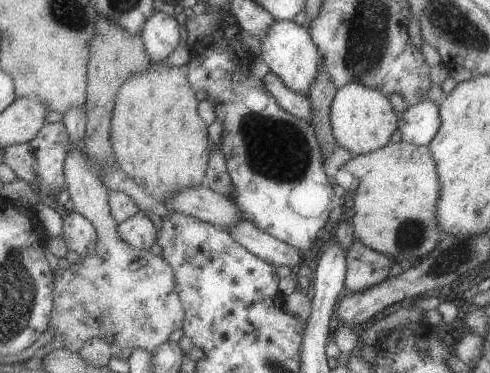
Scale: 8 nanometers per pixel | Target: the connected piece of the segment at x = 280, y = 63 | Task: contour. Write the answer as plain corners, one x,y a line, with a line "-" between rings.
293,20
276,21
270,25
260,42
262,44
260,56
269,66
270,71
278,75
294,92
309,96
311,84
314,84
318,76
323,56
314,44
307,26
297,25

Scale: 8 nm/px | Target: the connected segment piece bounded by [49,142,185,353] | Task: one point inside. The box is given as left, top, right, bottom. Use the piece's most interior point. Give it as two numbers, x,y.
128,297

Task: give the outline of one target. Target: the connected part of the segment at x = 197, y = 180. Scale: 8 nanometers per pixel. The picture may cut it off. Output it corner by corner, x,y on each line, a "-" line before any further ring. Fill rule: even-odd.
152,61
150,66
142,73
135,73
120,87
111,118
111,141
116,164
122,172
150,196
167,204
176,193
205,184
211,142
208,141
208,126
198,115
200,101
188,82
184,65
172,66
165,61

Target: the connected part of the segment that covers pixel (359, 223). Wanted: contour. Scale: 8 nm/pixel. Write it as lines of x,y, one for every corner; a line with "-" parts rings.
404,140
396,143
390,141
386,146
383,146
378,150
369,152
368,154
358,155
350,159
342,166
342,170
354,174
358,180
358,188
355,188
354,194
352,194
347,202
347,205
354,210
354,216
350,218
350,221
352,222
353,233
356,239
379,253
393,256
395,259
400,257
408,258
413,262
425,258
430,251
434,250
437,242
443,237
444,232
437,228
438,224
435,210
437,209
437,200
439,199
441,191
439,190
439,178
437,177
436,163
432,158
431,150
428,145
415,145

